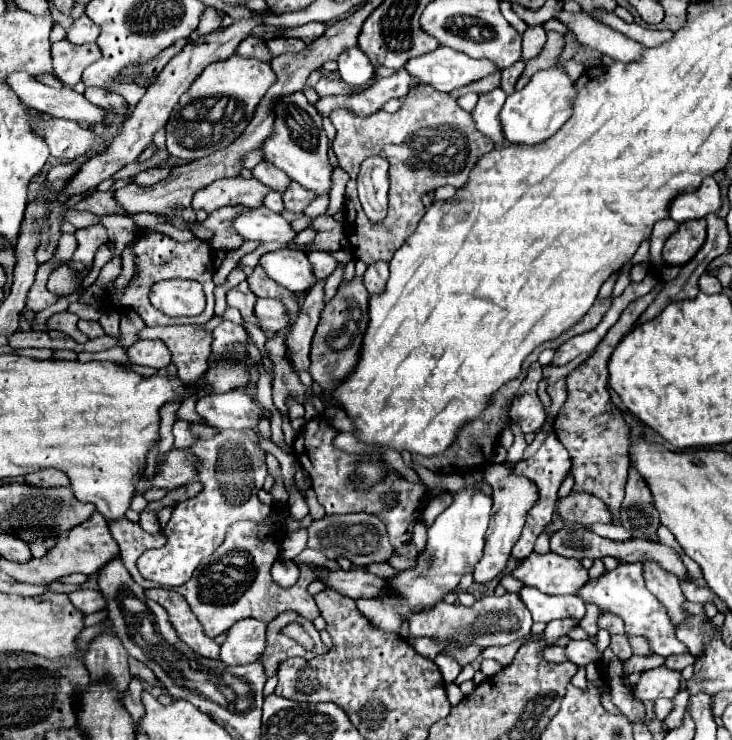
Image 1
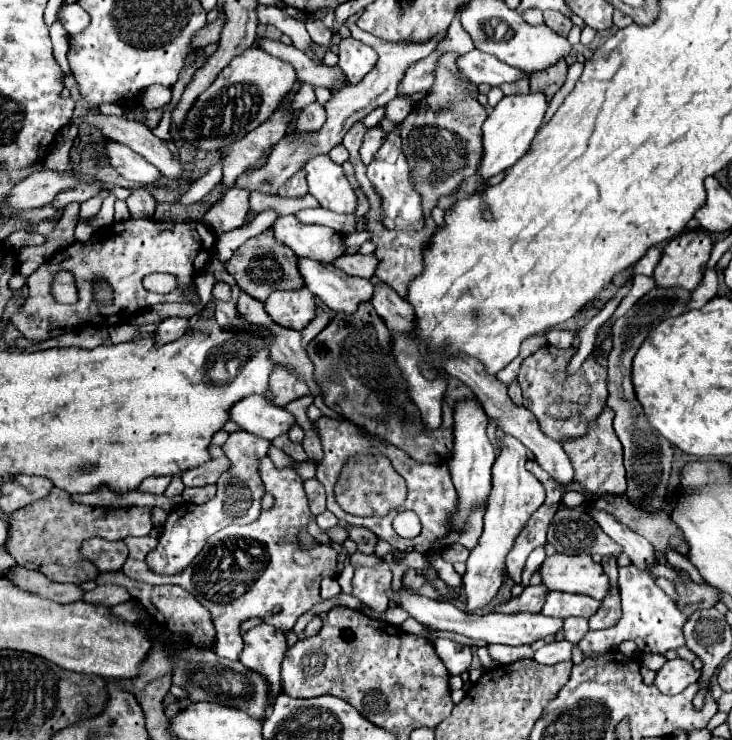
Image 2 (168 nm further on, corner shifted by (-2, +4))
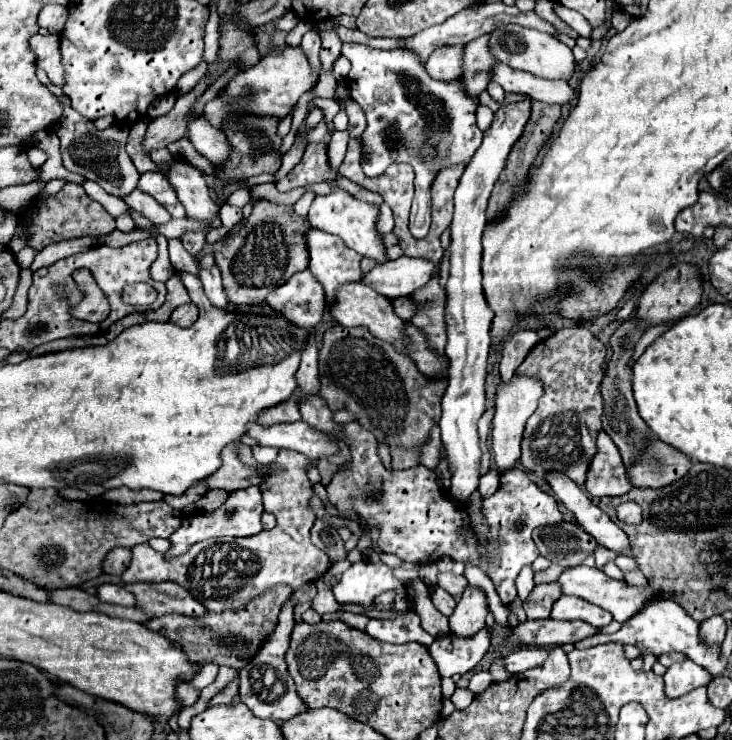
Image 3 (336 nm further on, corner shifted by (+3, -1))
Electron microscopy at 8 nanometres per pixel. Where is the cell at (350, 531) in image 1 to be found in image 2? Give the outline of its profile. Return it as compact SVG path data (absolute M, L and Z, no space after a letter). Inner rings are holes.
M346 527L346 529L348 529L350 539L356 541L358 551L362 551L366 555L372 555L374 553L374 547L376 547L378 537L370 529L364 529L364 527Z

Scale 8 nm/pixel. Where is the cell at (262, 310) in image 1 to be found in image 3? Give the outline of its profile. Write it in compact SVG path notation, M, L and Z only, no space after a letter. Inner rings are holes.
M309 270L295 274L289 282L271 290L265 302L291 324L303 328L313 328L325 312L323 286Z

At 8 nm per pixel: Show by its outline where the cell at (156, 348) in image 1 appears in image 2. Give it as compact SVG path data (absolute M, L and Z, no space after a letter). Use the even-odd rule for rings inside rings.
M166 317L156 333L156 341L158 343L168 343L174 341L178 337L182 337L182 333L188 329L188 319L190 317Z

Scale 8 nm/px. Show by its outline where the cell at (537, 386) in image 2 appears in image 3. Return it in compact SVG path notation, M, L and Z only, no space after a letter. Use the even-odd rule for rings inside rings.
M563 328L539 342L515 370L515 376L537 378L543 384L543 396L537 410L525 424L521 442L521 466L545 478L547 472L563 470L575 484L585 482L585 472L595 454L595 438L601 430L603 400L599 384L603 380L605 346L585 328Z

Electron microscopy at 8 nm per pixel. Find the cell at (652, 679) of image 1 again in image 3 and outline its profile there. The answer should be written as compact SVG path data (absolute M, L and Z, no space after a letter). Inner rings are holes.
M691 660L673 664L667 668L667 672L663 674L665 680L665 694L671 698L679 698L699 686L707 686L711 682L711 674L697 666Z

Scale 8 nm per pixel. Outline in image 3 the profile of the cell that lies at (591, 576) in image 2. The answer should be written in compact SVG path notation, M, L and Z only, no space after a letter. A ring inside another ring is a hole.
M573 566L573 568L567 568L561 576L559 576L559 586L563 590L563 594L575 594L607 612L613 614L613 618L617 622L625 622L629 620L635 612L639 612L643 608L643 604L647 600L653 600L653 598L659 598L659 594L653 590L653 588L637 588L637 586L629 586L627 582L619 582L619 580L613 580L609 578L607 574L603 574L599 568L589 568L589 566Z

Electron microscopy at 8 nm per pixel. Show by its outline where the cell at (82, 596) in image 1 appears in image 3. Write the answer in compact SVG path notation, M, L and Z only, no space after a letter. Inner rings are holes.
M101 584L97 588L97 596L103 602L111 602L111 604L121 604L121 606L135 606L135 596L131 592L127 592L125 588L117 586L117 584Z

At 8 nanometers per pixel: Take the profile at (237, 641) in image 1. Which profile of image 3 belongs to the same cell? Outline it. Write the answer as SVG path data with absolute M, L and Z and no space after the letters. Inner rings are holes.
M287 602L283 606L283 612L279 614L279 622L277 622L275 630L271 632L271 638L267 638L267 642L263 642L263 646L259 648L259 654L255 654L255 658L251 658L251 662L247 666L243 666L243 670L239 670L239 698L241 698L241 702L255 716L269 718L277 724L293 718L295 714L299 714L307 708L303 704L303 700L297 696L295 684L293 684L293 680L287 672L287 664L283 660L283 656L289 648L289 636L291 636L293 626L295 626L293 604Z

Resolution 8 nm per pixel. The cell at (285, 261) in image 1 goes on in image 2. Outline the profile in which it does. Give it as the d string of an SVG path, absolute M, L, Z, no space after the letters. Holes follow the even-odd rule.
M302 257L300 273L304 285L334 313L352 315L360 303L370 301L374 295L374 285L368 279L346 275L334 265L320 265L318 261Z

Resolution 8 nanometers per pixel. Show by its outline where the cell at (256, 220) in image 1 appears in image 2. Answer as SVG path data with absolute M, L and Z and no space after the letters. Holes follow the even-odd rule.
M296 215L280 217L274 225L274 237L284 245L292 247L296 255L314 259L318 263L334 263L338 257L346 255L344 237L324 225L302 223Z

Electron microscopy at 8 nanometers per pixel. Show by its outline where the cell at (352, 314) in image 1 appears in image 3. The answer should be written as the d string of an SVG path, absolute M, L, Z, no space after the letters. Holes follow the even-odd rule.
M337 324L323 334L319 380L319 396L333 412L349 410L365 430L389 446L391 466L395 470L415 468L419 464L419 448L427 442L429 432L441 418L441 398L447 390L445 378L429 380L407 354L375 338L367 328L343 328Z

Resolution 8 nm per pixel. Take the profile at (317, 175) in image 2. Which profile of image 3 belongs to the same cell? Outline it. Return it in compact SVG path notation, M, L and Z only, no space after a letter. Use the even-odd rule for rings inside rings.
M335 188L331 194L325 194L325 196L317 194L315 196L315 200L313 200L311 208L309 208L307 220L309 220L311 226L339 236L349 248L353 248L361 256L371 256L377 262L385 262L385 256L383 256L385 248L381 244L379 234L375 232L375 218L377 218L377 214L379 214L377 206L365 204L365 202L353 198L349 192L345 192L341 188Z

